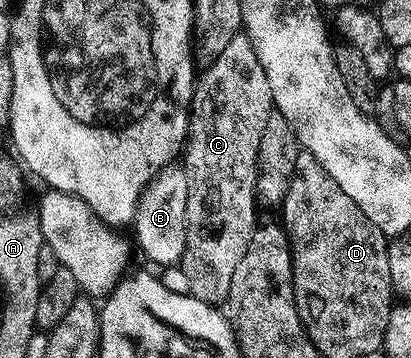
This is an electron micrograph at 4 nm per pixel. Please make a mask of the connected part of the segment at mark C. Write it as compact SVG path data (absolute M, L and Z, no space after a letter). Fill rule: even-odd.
M245 33L236 34L216 57L213 64L197 76L194 98L190 101L190 124L184 144L184 166L188 177L188 209L186 210L186 244L182 254L181 269L188 277L190 294L195 299L211 305L225 304L236 265L240 265L256 226L256 177L260 137L264 125L268 125L270 112L275 110L270 76L264 73L264 65L252 49L252 41Z

